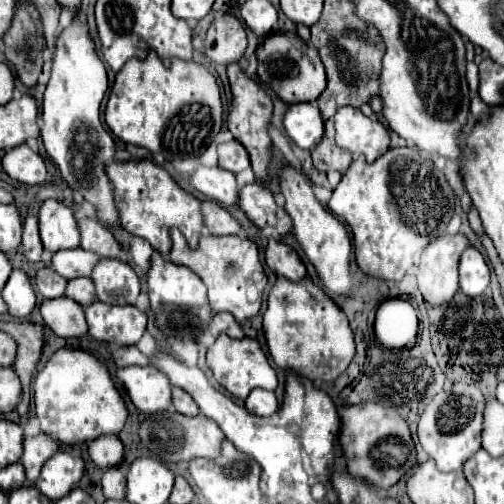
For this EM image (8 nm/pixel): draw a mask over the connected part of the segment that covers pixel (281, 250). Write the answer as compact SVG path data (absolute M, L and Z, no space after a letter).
M269 239L269 245L265 249L265 263L271 271L291 281L301 281L307 275L305 265L299 259L297 251L277 239Z

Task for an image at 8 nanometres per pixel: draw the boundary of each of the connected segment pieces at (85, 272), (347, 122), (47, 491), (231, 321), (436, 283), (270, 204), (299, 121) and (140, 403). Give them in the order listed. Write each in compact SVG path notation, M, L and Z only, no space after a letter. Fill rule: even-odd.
M67 249L53 253L53 269L65 279L89 277L93 267L99 263L97 253L87 253L85 249Z
M343 107L335 115L335 129L337 129L337 143L351 151L353 155L365 155L367 161L375 161L381 157L391 143L389 131L377 119L365 117L355 107Z
M57 451L47 465L43 465L43 471L35 483L35 487L45 495L51 497L51 501L57 501L65 497L83 477L85 463L81 457L75 457L67 451Z
M215 313L211 323L209 323L209 331L211 335L219 337L221 333L229 333L235 339L241 339L245 333L241 329L241 325L235 321L235 317L231 313Z
M457 233L441 235L425 247L421 255L421 273L417 277L417 285L429 305L445 305L457 293L457 265L467 245L467 237Z
M261 183L245 185L239 193L239 205L257 227L271 225L279 231L279 235L289 233L293 227L289 215L275 203L273 193Z
M295 103L289 107L283 119L287 135L301 147L313 149L325 131L321 111L315 103Z
M151 365L121 367L117 369L117 381L141 413L157 413L171 407L171 383L163 371Z

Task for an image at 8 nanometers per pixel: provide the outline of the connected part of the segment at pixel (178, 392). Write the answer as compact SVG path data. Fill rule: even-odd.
M173 387L173 407L183 415L199 415L199 407L193 397L179 387Z

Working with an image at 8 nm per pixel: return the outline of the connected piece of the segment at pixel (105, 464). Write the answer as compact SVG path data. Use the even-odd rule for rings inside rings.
M117 435L99 437L89 443L89 455L99 469L117 467L123 461L123 453L123 443L117 441Z

